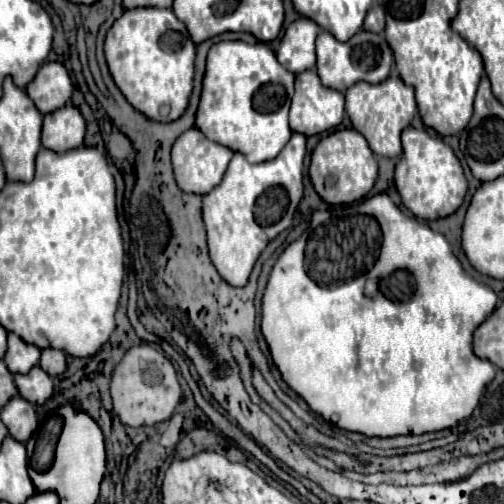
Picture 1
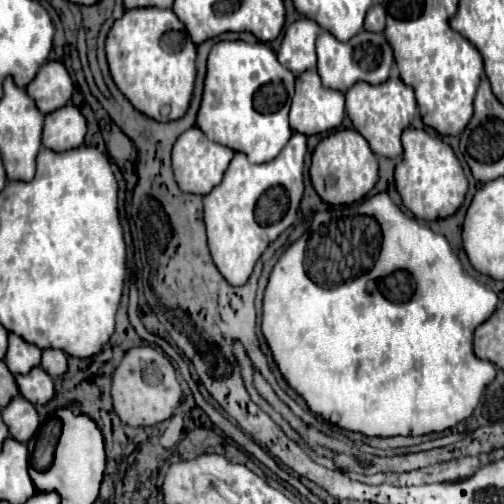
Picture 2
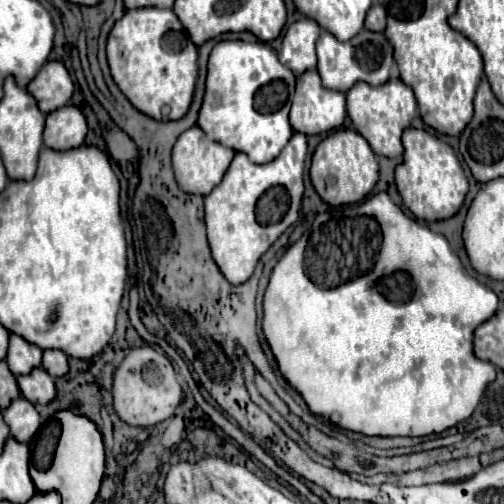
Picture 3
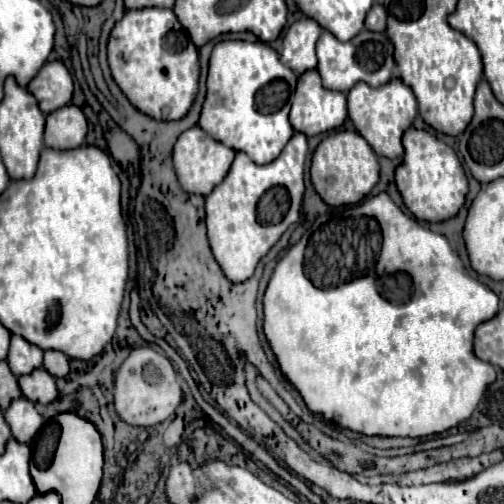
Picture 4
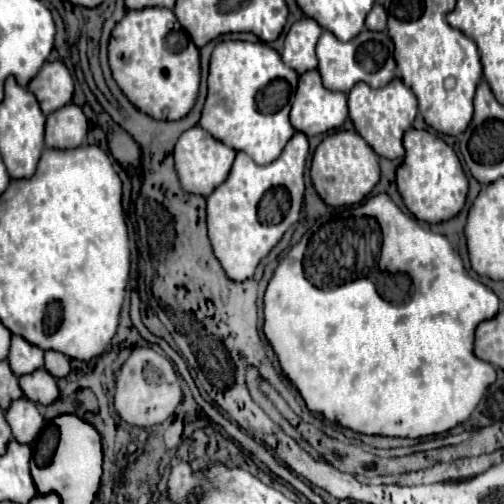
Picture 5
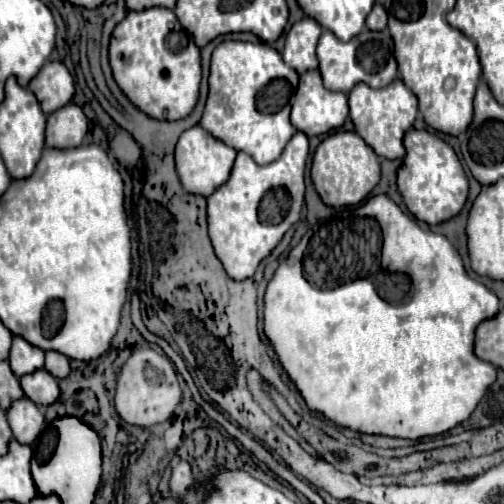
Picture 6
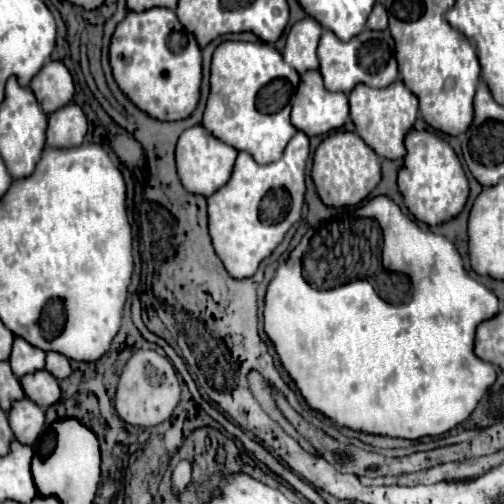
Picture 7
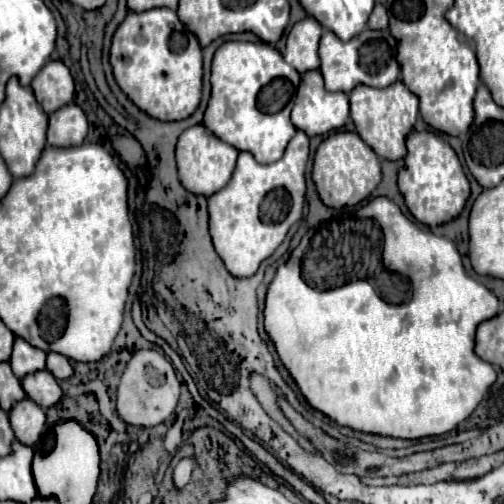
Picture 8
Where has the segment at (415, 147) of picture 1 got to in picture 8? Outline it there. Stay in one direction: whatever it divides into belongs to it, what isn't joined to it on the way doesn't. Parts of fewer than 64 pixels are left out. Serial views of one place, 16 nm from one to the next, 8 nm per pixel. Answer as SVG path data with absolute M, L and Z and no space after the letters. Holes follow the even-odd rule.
M414 130L406 138L406 148L408 154L398 174L398 186L410 214L426 226L440 226L458 218L470 196L470 182L452 146L432 132Z

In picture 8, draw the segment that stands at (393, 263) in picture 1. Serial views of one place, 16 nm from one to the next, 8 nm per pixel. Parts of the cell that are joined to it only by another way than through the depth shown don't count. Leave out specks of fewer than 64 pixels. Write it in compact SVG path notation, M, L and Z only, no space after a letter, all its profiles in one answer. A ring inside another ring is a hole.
M374 198L355 214L340 212L336 220L330 218L322 222L302 238L290 258L278 266L268 286L264 326L274 340L282 364L312 408L352 430L392 438L426 438L454 430L476 410L488 388L496 382L492 364L474 354L474 332L480 322L496 316L498 310L498 298L484 284L466 274L452 240L420 230L392 200ZM362 236L372 240L360 240ZM382 244L384 266L390 272L410 278L412 290L408 290L402 304L380 300L366 280L370 276L374 248ZM348 270L352 270L354 278L346 282Z

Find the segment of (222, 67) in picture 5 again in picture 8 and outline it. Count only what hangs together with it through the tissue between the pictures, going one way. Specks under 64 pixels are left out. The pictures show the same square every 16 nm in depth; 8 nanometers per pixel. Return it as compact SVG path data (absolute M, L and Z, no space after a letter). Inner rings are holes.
M224 42L212 60L212 96L204 114L204 126L212 130L220 140L238 148L240 152L250 152L260 164L276 162L282 154L296 128L290 120L290 110L294 106L296 90L302 76L286 64L282 54L266 42Z

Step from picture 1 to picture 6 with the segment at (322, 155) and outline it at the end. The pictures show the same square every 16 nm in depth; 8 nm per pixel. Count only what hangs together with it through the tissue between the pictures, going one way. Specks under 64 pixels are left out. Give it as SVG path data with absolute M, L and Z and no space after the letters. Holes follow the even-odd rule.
M334 132L326 136L314 152L312 180L326 206L354 206L380 182L380 160L376 166L376 152L356 132Z

